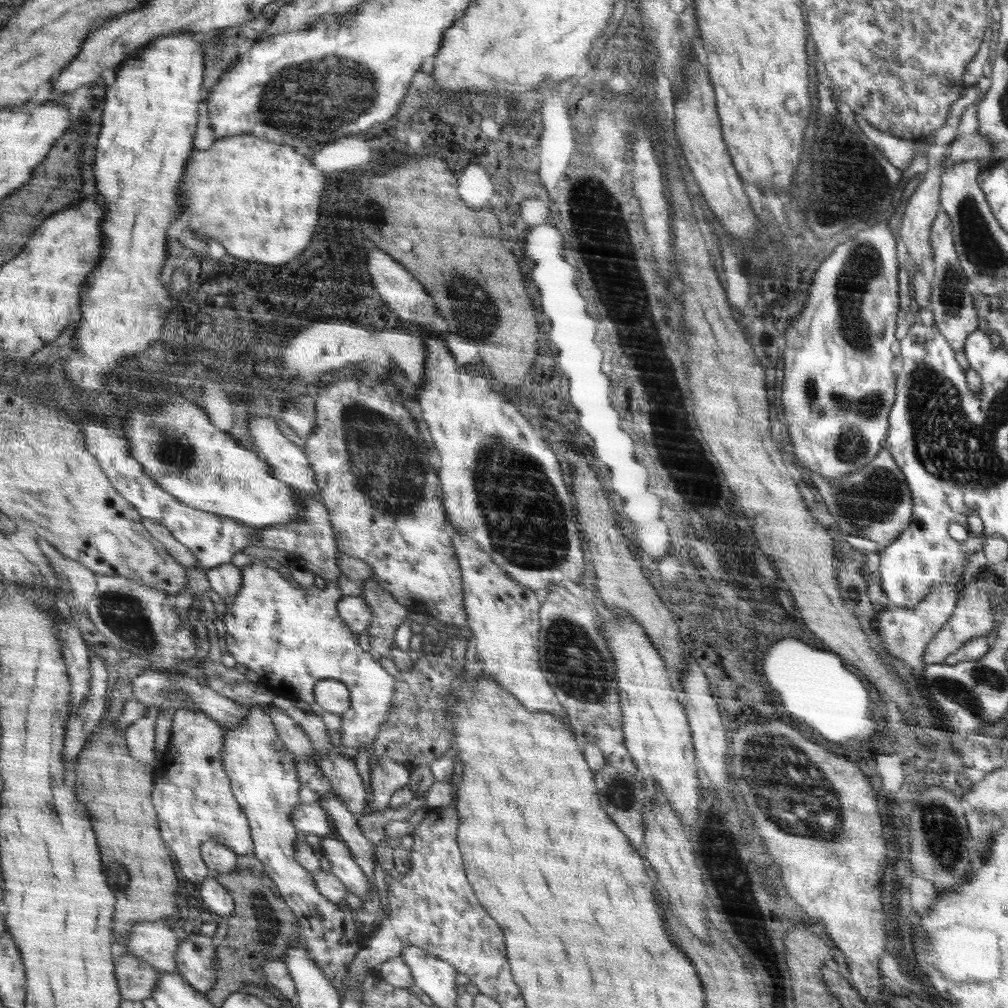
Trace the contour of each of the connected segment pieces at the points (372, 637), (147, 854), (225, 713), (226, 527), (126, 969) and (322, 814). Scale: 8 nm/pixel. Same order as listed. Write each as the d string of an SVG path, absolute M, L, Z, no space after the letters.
M372 578L362 582L361 597L372 613L371 623L364 633L368 634L370 649L373 653L389 658L394 646L394 630L408 616L406 606L398 601L388 590Z
M119 677L113 687L111 709L107 714L107 720L101 724L101 729L96 733L87 747L80 753L76 764L76 790L80 800L90 810L91 817L98 832L99 844L103 854L104 870L108 872L108 880L112 882L112 888L118 898L117 914L115 917L116 942L121 950L122 944L127 946L131 941L131 932L140 922L167 922L175 912L178 912L178 898L180 880L174 866L174 860L170 856L171 848L168 847L163 837L163 830L160 828L159 811L156 808L153 796L155 793L156 765L139 761L131 754L131 748L126 733L120 733L117 723L120 723L120 716L123 716L125 705L131 699L136 698L133 684Z
M180 675L177 684L189 694L190 699L199 706L200 710L219 719L224 727L238 726L249 709L248 705L236 702L233 698L216 692L212 687L204 686L192 676Z
M84 417L81 424L87 436L88 450L99 458L100 466L103 466L116 490L132 502L144 517L160 520L182 544L191 548L199 558L199 566L196 567L208 571L231 563L234 556L243 551L244 547L255 544L259 537L257 536L258 528L244 526L243 522L232 517L222 518L218 514L189 506L164 488L147 473L146 467L131 455L130 440L124 438L117 428L108 427L106 423L89 417Z
M119 951L116 961L123 998L129 1001L153 998L160 978L164 978L162 971L130 952Z
M319 802L302 803L295 806L290 820L294 822L298 832L311 833L325 837L326 835L336 836L327 811L320 806Z

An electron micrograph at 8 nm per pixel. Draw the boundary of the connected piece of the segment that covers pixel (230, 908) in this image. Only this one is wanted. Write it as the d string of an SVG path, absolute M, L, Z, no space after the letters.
M212 876L206 879L202 885L201 895L206 909L212 910L215 916L231 919L237 908L235 896L224 887L224 884Z

